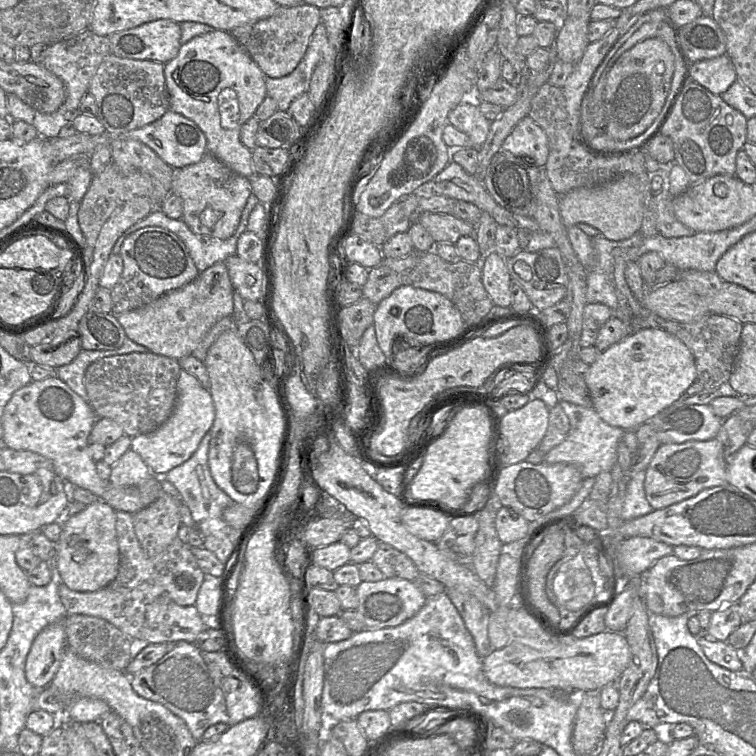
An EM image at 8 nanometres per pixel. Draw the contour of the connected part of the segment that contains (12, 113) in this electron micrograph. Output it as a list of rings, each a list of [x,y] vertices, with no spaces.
[[[90,28],[69,39],[50,45],[41,65],[63,81],[66,91],[64,103],[56,112],[44,114],[27,105],[15,94],[9,93],[6,98],[8,118],[33,125],[38,135],[43,138],[57,138],[61,129],[71,126],[73,117],[80,112],[81,101],[89,91],[93,76],[102,61],[109,55],[111,55],[109,37],[99,36]]]

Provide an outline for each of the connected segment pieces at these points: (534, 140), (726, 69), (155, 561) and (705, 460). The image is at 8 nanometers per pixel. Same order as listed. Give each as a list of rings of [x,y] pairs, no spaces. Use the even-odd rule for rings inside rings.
[[[527,115],[504,140],[501,150],[509,151],[528,163],[544,169],[549,155],[548,138],[543,129]]]
[[[727,54],[689,63],[688,76],[715,95],[724,93],[737,79],[736,70]]]
[[[116,511],[116,533],[120,554],[116,578],[102,589],[91,592],[71,590],[62,582],[58,592],[68,614],[102,618],[135,639],[140,638],[147,606],[160,595],[167,595],[180,606],[195,605],[204,573],[197,564],[195,556],[178,538],[161,553],[148,556],[136,536],[132,515],[126,511]]]
[[[717,439],[661,444],[645,470],[646,499],[655,510],[697,495],[706,488],[722,486],[727,481],[727,460]]]

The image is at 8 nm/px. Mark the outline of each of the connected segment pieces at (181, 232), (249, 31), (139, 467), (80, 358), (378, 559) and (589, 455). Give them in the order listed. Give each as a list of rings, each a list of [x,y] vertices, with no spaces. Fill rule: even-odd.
[[[252,192],[242,211],[240,222],[235,233],[227,239],[219,239],[219,238],[197,235],[189,229],[189,227],[183,221],[183,219],[169,218],[159,208],[155,208],[147,217],[137,222],[136,224],[139,223],[140,225],[142,225],[141,227],[139,227],[140,229],[145,227],[151,227],[151,226],[162,227],[177,235],[187,247],[190,256],[198,271],[203,272],[209,267],[213,266],[214,264],[218,262],[224,262],[228,257],[237,255],[238,239],[241,236],[241,234],[247,230],[247,224],[248,224],[250,213],[258,203],[259,203],[258,198]]]
[[[314,5],[280,6],[272,16],[254,23],[238,26],[230,33],[266,76],[280,78],[293,72],[301,62],[307,51],[311,36],[321,21],[320,9]]]
[[[132,449],[126,451],[111,468],[110,482],[119,487],[138,485],[157,476]]]
[[[82,349],[73,361],[56,368],[55,374],[82,397],[83,400],[90,404],[90,399],[84,384],[85,371],[91,363],[110,356],[115,356],[114,351]]]
[[[383,542],[378,543],[371,561],[386,578],[413,581],[420,574],[414,562],[406,554]]]
[[[565,400],[559,401],[570,423],[566,439],[548,453],[533,450],[525,461],[532,464],[568,463],[579,469],[583,478],[596,477],[601,472],[610,472],[617,460],[617,446],[625,431],[603,421],[593,408],[585,408]]]

